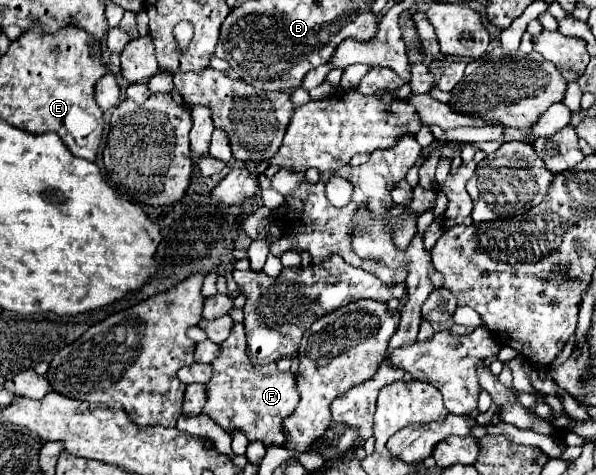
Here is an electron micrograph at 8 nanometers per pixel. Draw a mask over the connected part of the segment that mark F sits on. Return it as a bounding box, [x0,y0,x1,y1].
[203,323,299,445]

